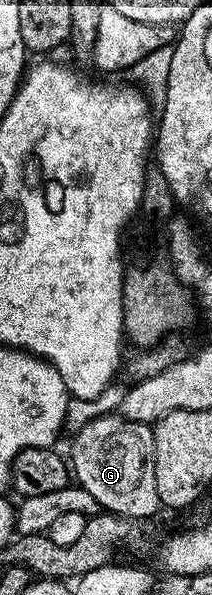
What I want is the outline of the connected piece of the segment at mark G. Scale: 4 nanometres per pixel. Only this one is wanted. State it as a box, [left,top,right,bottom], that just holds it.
[69,415,162,519]

